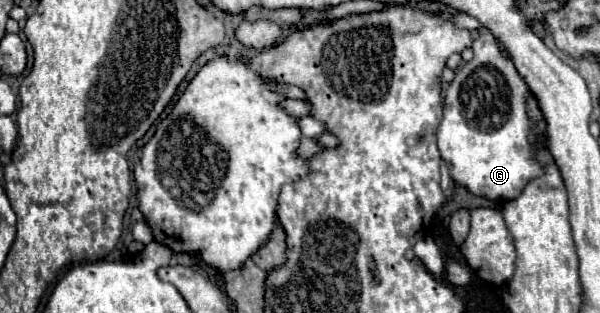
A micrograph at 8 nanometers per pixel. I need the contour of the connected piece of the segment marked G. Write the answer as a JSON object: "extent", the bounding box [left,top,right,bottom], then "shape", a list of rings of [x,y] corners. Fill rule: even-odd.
{"extent":[437,31,545,201],"shape":[[[483,31],[473,41],[473,59],[455,71],[455,79],[451,81],[445,105],[443,105],[443,119],[437,127],[437,147],[441,153],[441,159],[449,167],[451,179],[471,191],[473,195],[483,195],[489,199],[503,199],[511,201],[521,195],[523,187],[545,173],[543,165],[535,159],[533,149],[541,147],[543,143],[529,143],[529,131],[533,127],[533,121],[527,115],[527,99],[529,91],[525,81],[519,77],[513,63],[501,55],[501,49],[495,41],[495,37],[487,31]],[[461,97],[475,97],[475,107],[461,107]]]}

